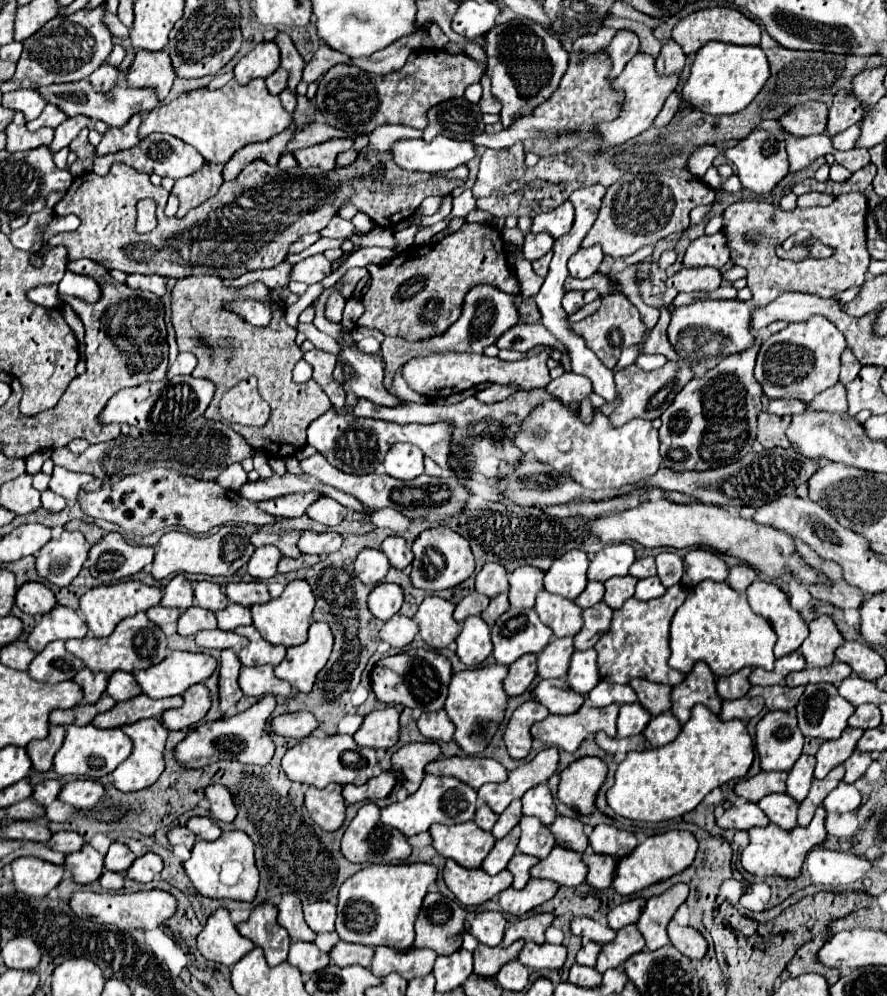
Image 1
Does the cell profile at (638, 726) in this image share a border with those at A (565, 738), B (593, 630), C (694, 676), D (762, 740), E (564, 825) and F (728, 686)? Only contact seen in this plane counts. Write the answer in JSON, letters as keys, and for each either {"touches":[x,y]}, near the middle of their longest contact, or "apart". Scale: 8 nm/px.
{"A":{"touches":[616,720]},"B":"apart","C":"apart","D":"apart","E":"apart","F":"apart"}

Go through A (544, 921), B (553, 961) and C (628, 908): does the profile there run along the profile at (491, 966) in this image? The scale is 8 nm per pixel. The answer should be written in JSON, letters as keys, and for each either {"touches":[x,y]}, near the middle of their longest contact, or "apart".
{"A":{"touches":[513,942]},"B":{"touches":[520,950]},"C":"apart"}

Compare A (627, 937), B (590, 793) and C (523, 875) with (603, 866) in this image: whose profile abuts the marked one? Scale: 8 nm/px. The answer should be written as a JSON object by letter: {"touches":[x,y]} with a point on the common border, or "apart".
{"A":"apart","B":"apart","C":"apart"}

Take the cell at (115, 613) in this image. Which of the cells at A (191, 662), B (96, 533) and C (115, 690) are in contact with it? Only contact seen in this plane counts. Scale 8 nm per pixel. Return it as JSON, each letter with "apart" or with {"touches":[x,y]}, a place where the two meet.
{"A":"apart","B":"apart","C":"apart"}

